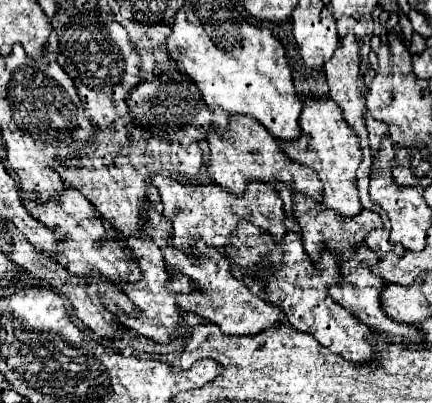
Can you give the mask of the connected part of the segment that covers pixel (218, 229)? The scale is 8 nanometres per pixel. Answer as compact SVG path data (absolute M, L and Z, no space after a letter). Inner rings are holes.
M154 175L152 185L160 191L160 199L164 201L164 215L170 219L176 235L176 247L186 254L193 253L192 245L196 241L204 241L210 247L224 249L232 237L236 227L236 219L252 221L256 227L268 231L276 241L282 241L286 235L284 209L282 199L276 189L270 185L262 185L262 181L254 181L254 185L246 185L246 193L242 197L234 197L234 193L226 193L220 185L186 185L168 175Z

